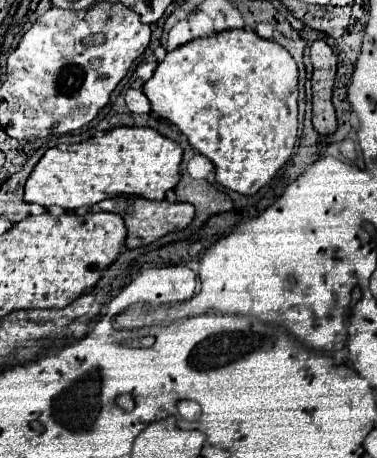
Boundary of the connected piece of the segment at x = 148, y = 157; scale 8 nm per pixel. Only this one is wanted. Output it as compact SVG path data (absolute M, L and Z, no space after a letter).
M118 126L118 128L108 130L104 136L94 136L78 144L60 144L60 146L46 150L46 154L40 158L38 166L32 170L32 174L26 180L24 200L40 204L44 208L56 204L64 210L90 208L104 198L120 196L120 194L140 196L146 200L164 200L164 194L172 190L180 180L180 172L178 172L180 160L182 160L182 148L174 140L162 136L158 130Z

